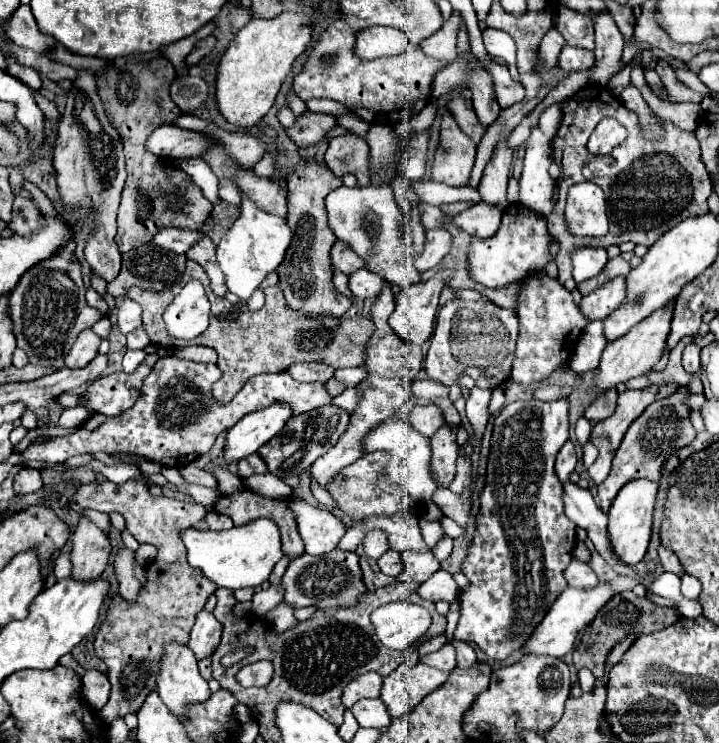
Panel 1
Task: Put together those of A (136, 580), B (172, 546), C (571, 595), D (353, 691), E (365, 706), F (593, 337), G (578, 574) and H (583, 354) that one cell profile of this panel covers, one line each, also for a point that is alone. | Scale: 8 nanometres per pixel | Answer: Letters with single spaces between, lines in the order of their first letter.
A
B
C
D
E
F H
G

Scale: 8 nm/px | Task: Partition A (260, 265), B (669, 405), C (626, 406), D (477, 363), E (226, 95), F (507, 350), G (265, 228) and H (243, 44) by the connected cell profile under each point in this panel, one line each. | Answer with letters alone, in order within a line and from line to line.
A G
B
C
D F
E H

